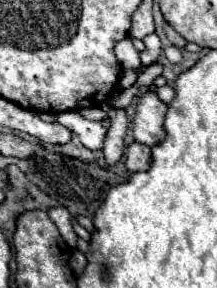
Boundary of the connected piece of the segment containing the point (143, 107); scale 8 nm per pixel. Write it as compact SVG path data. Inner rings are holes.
M148 91L142 95L136 117L132 121L132 133L138 143L144 145L156 145L164 139L164 113L168 111L168 105L164 105L154 91Z

